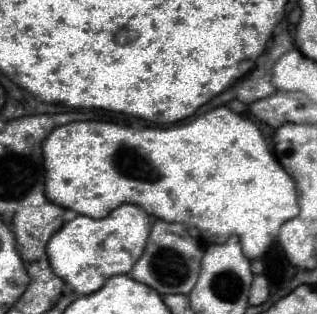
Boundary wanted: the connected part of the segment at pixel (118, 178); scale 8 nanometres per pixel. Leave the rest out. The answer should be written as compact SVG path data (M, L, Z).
M225 105L205 115L165 126L140 124L140 121L133 124L67 123L55 127L43 141L43 165L45 197L59 207L101 219L115 207L133 203L157 219L197 227L205 243L223 243L231 235L237 235L247 259L263 257L277 239L279 227L299 213L295 183L283 167L279 167L279 161L269 151L257 125Z

